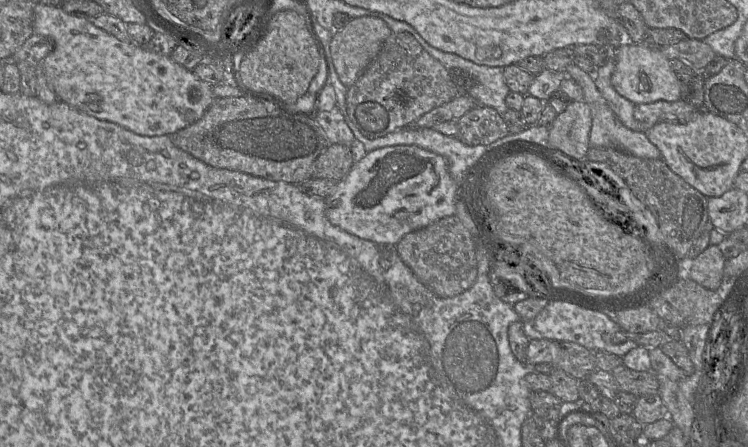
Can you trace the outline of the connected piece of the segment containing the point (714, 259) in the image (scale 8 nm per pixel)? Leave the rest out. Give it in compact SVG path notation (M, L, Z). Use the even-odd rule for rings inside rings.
M709 245L695 259L687 262L683 271L699 285L718 290L723 279L725 261L726 258L718 245Z

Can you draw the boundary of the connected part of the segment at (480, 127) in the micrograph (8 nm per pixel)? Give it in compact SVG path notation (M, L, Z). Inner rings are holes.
M476 105L457 123L458 139L468 146L488 145L509 134L503 117L489 106Z

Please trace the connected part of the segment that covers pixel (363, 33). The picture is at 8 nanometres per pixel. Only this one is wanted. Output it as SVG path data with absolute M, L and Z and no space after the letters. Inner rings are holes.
M373 16L350 19L342 29L334 31L329 45L330 55L336 73L346 87L353 85L363 74L391 34L392 32L385 21Z

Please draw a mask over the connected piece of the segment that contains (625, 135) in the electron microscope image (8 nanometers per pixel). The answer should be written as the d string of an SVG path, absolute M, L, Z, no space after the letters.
M574 63L568 65L567 75L574 79L583 90L583 101L588 104L592 115L592 126L590 131L590 148L612 148L615 150L630 153L636 157L647 159L660 159L661 152L653 145L646 133L634 132L624 126L613 110L608 105L605 98L596 87L593 77L580 69Z

